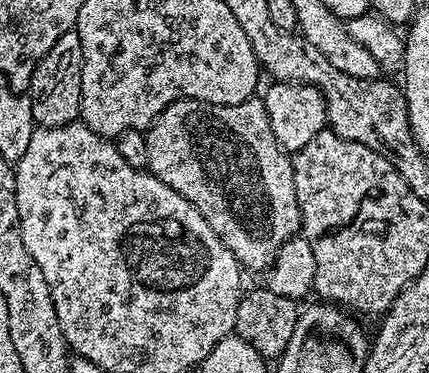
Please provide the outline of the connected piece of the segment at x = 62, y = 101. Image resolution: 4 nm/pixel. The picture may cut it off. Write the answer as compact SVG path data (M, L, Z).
M70 31L59 35L55 47L39 59L35 71L27 78L27 96L31 103L31 115L34 126L63 127L67 123L78 120L81 116L81 64L83 63L83 47L79 35Z

